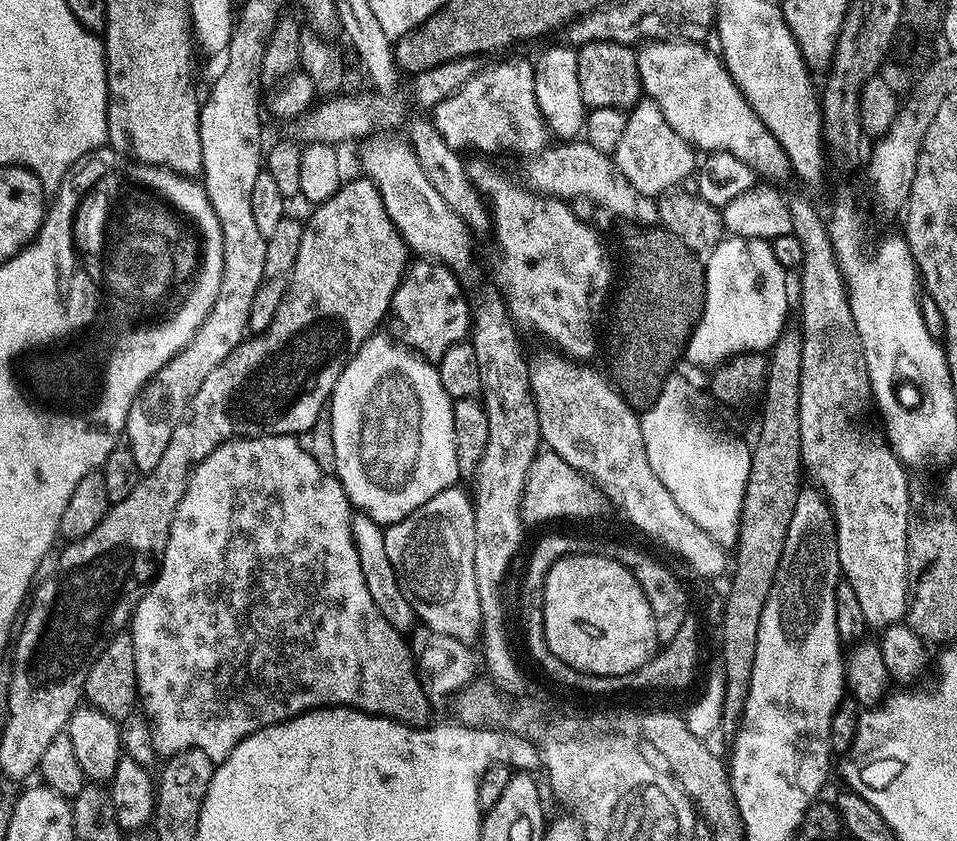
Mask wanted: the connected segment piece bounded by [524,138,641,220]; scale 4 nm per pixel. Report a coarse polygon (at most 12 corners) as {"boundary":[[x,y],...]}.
{"boundary":[[580,138],[529,159],[529,189],[585,196],[624,220],[641,201],[609,153]]}

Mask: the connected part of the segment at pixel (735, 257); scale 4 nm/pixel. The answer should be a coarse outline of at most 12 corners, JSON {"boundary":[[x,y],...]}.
{"boundary":[[729,235],[704,270],[686,360],[767,353],[789,323],[767,240]]}

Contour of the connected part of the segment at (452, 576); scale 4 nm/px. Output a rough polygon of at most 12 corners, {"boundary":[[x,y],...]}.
{"boundary":[[453,486],[384,528],[416,591],[472,592],[476,509]]}

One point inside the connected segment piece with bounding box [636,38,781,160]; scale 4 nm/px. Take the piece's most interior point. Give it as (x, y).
(696, 93)

